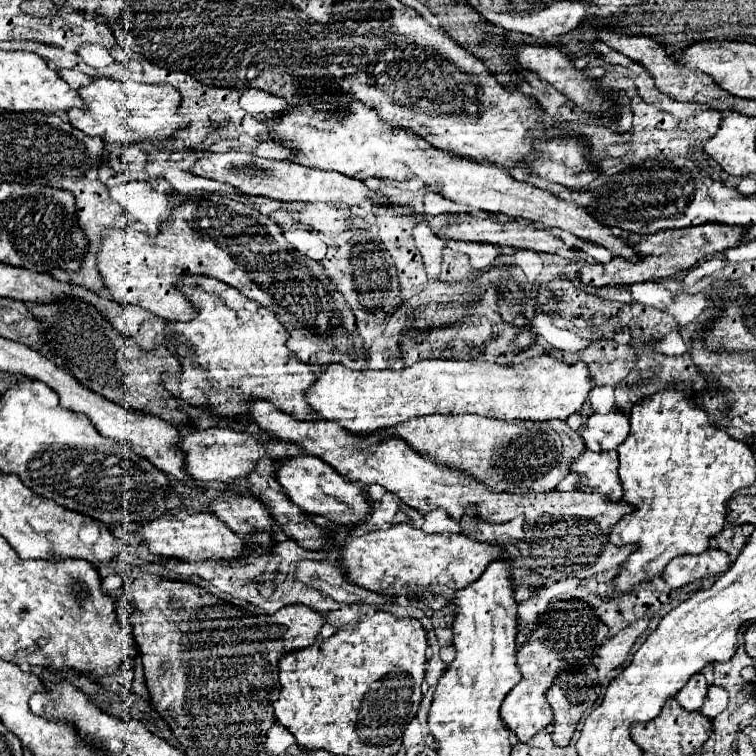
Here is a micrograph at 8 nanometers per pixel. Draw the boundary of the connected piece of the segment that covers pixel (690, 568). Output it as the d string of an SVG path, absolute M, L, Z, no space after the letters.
M710 547L698 555L674 557L662 571L662 579L668 583L668 587L678 589L696 579L724 573L728 569L728 563L730 563L730 559L728 559L726 551Z

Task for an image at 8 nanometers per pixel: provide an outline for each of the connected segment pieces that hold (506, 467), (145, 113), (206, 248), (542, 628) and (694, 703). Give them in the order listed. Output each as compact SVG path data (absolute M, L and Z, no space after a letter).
M428 415L428 417L414 419L414 421L398 423L398 425L394 425L394 429L386 429L386 433L374 435L370 439L378 441L386 435L402 437L416 451L430 455L438 463L442 463L446 467L456 467L458 471L464 471L464 473L484 481L488 485L488 489L510 491L510 493L512 491L514 493L552 491L568 475L572 461L578 455L582 455L586 449L582 437L578 433L570 431L566 421L558 421L558 419L552 419L552 421L522 421L522 419L498 421L498 419L490 419L490 417L482 417L482 415Z
M92 77L92 81L78 89L86 109L66 111L70 123L86 135L100 135L106 143L136 143L140 139L168 139L186 121L176 115L180 105L180 93L170 85L144 85L144 83L122 83L108 77Z
M220 195L208 197L192 197L178 207L172 209L168 219L168 227L160 227L156 235L138 233L130 227L126 229L108 229L102 237L100 251L98 251L98 271L104 279L104 285L112 291L112 297L120 303L138 305L158 317L184 321L194 317L194 309L186 303L184 295L174 287L176 279L182 273L198 273L216 277L236 289L240 289L246 297L258 301L260 305L274 309L280 315L282 325L290 333L288 349L294 351L304 363L342 363L350 369L366 369L366 349L356 331L356 321L350 305L344 301L342 293L332 285L330 277L324 273L322 265L296 249L292 249L286 239L282 237L280 227L266 215L256 213L252 207L232 201Z
M568 599L568 601L554 601L552 607L544 613L544 621L536 623L532 631L528 631L524 645L518 649L518 665L522 671L522 681L506 695L500 715L502 721L506 723L508 729L512 729L518 735L518 741L528 741L534 733L538 733L538 729L544 729L552 723L552 707L546 701L546 691L552 687L552 683L556 681L558 673L570 667L582 667L582 665L590 665L594 659L596 649L608 639L608 627L598 619L596 611L592 607L588 607L584 601L580 599Z
M696 673L694 677L690 677L690 681L676 693L676 701L688 709L688 711L698 711L702 707L702 701L706 697L708 691L708 683L704 679L702 673Z

